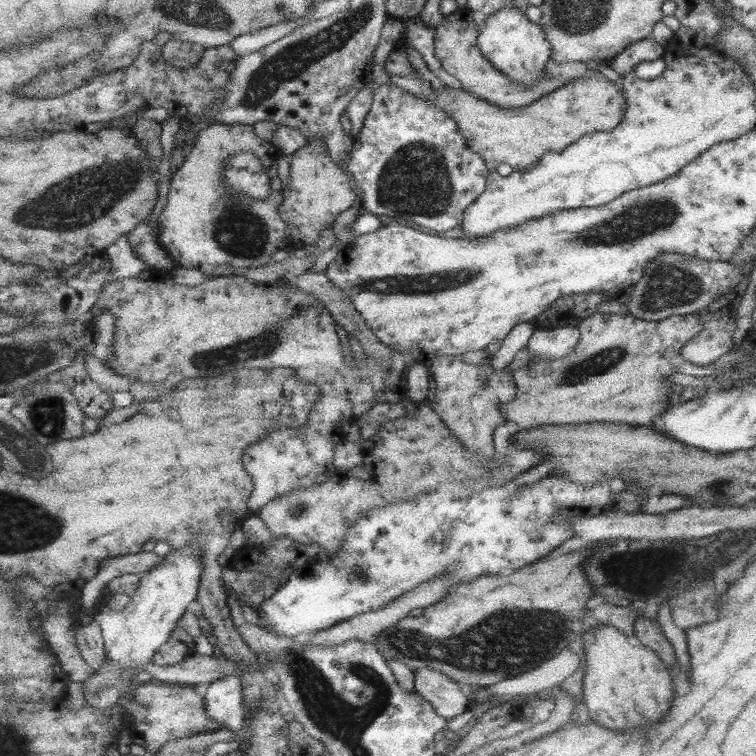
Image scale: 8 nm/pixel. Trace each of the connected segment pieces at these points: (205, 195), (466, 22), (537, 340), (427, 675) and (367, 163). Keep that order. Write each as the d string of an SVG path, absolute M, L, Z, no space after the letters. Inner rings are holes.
M213 124L209 128L202 130L198 133L197 140L194 142L194 147L191 148L190 153L185 156L185 161L182 166L173 171L173 174L170 179L169 193L168 193L168 203L162 210L158 220L156 233L156 239L160 245L165 248L169 253L169 256L173 258L175 266L179 268L195 268L203 272L204 274L209 274L213 277L219 276L229 276L233 275L233 272L237 268L259 268L259 266L265 266L271 261L271 254L275 254L280 248L280 242L285 241L286 236L289 232L288 224L283 220L282 213L280 213L279 207L283 205L283 182L281 182L281 177L279 177L279 172L277 172L277 166L279 166L279 159L283 155L283 152L278 149L271 141L262 139L255 131L254 125L240 124L240 125L223 125L223 124ZM241 151L253 151L263 163L267 174L270 175L271 181L271 194L269 199L253 199L251 196L247 196L243 193L235 193L234 190L230 190L226 186L225 181L225 172L227 166L227 159L234 154L237 154Z
M457 6L455 10L448 15L443 16L441 24L435 28L435 53L437 59L442 63L442 68L456 77L465 91L478 95L479 98L486 99L487 102L495 103L503 108L521 108L530 105L542 94L550 93L552 90L566 85L569 81L578 79L575 77L567 81L557 81L548 74L543 75L531 86L523 86L509 78L503 71L499 70L491 60L487 59L478 46L478 38L481 33L481 27L473 21L471 9L465 9Z
M574 326L555 327L546 330L534 329L528 338L526 350L531 359L555 360L566 357L578 344L578 329Z
M431 668L414 671L416 692L426 698L440 715L454 719L469 711L471 702L457 681Z
M375 80L370 82L370 92L373 95L373 105L370 108L370 112L367 113L365 125L361 129L361 132L354 138L354 149L352 150L351 160L347 163L346 169L350 172L351 176L356 181L360 190L363 192L363 212L359 213L354 221L350 224L355 236L359 236L365 233L376 231L382 224L379 222L377 216L392 216L394 219L403 218L410 220L411 222L418 223L420 226L427 227L434 230L437 233L445 232L445 230L453 230L461 225L465 218L466 210L469 206L473 205L475 201L478 201L479 196L485 192L488 176L490 175L490 169L486 163L486 159L482 155L477 154L471 147L470 143L463 136L459 123L451 118L450 114L447 114L440 106L434 101L434 98L423 98L415 96L414 94L404 91L400 86L390 80L385 84L377 84Z

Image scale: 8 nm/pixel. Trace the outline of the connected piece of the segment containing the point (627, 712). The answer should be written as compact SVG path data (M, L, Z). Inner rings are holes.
M598 624L591 628L586 635L581 636L578 645L586 664L581 680L582 703L588 710L589 720L609 730L625 730L625 728L633 730L635 726L647 726L651 722L661 720L659 716L663 716L669 710L673 690L671 690L671 678L663 662L650 648L636 643L633 638L606 624Z

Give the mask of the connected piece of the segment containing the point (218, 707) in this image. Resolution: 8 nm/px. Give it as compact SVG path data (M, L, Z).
M229 675L213 681L206 689L206 709L211 718L222 722L222 728L231 728L238 733L246 725L248 710L244 691L245 687L239 675Z

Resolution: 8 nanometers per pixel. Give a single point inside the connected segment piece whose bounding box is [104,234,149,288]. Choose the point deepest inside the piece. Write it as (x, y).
(127, 264)

